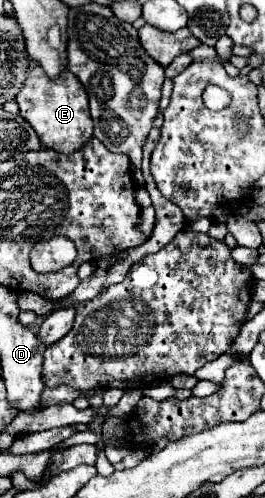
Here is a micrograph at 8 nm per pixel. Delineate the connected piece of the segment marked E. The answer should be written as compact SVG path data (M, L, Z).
M29 58L27 80L17 94L19 114L33 126L41 144L45 148L53 148L55 152L73 154L75 150L83 148L87 140L93 136L93 120L89 116L89 100L85 88L79 84L77 76L69 70L63 70L55 80L51 80L39 64Z

